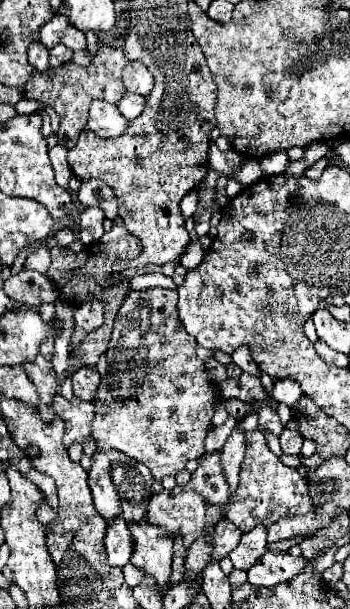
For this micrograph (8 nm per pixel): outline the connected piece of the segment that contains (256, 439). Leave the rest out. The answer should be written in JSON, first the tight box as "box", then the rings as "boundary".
{"box":[226,429,312,533],"boundary":[[[258,429],[248,431],[246,433],[246,457],[240,469],[240,483],[228,501],[226,519],[230,519],[240,531],[246,533],[260,523],[270,527],[282,517],[304,515],[310,511],[312,511],[312,503],[308,495],[306,477],[302,477],[298,469],[282,465],[280,459],[268,449],[268,443]]]}

